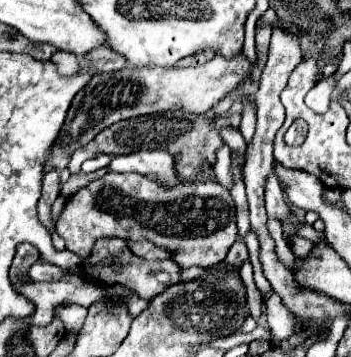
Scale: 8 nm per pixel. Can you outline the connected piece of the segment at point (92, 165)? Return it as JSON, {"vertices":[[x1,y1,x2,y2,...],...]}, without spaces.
{"vertices":[[99,153,99,155,91,157,91,159,87,159,87,161,85,161,83,165,81,165,81,171,85,171,85,173,93,173,93,171,97,171,97,169,101,169,101,167,109,165,113,157,115,157,115,155,107,155,107,153]]}

